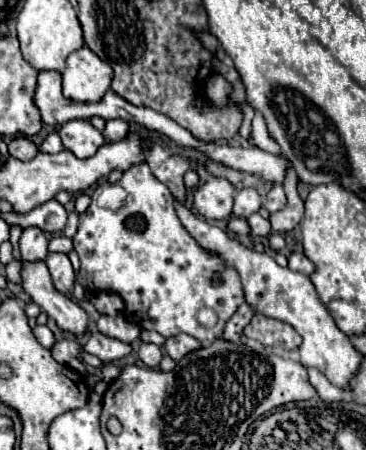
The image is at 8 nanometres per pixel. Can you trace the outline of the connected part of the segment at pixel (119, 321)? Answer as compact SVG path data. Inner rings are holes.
M101 315L101 319L97 321L97 329L113 339L119 339L123 343L131 343L135 339L139 339L139 327L133 325L131 321L127 321L125 317L109 317L109 315Z

